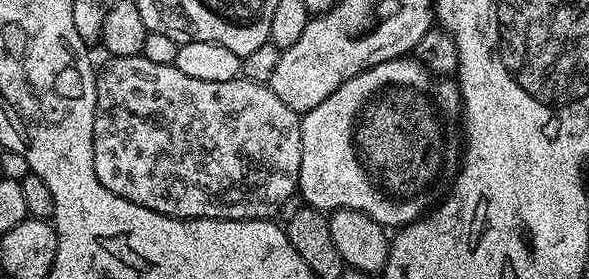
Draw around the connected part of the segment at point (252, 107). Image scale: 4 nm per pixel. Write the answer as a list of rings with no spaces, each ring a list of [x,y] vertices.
[[[144,55],[112,58],[111,64],[104,71],[98,72],[95,80],[95,120],[93,121],[93,165],[97,173],[97,181],[109,189],[109,193],[117,193],[117,197],[125,197],[125,201],[133,201],[133,205],[141,205],[145,209],[153,209],[162,215],[172,215],[175,219],[271,219],[296,194],[301,169],[301,115],[289,109],[281,97],[272,93],[270,86],[254,83],[244,77],[229,81],[201,81],[181,73],[174,65],[157,65],[157,61],[149,61]]]

